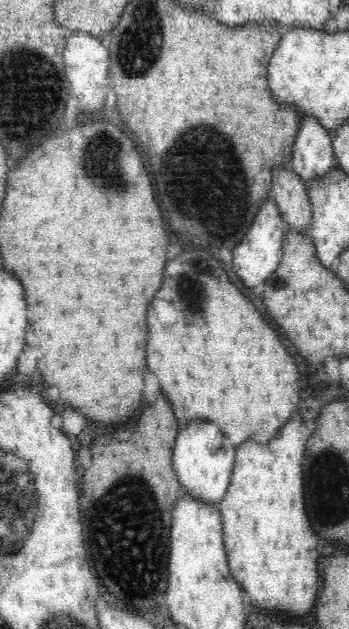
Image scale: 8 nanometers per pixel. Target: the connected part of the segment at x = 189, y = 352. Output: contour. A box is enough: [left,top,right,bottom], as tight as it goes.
[148,249,300,447]

